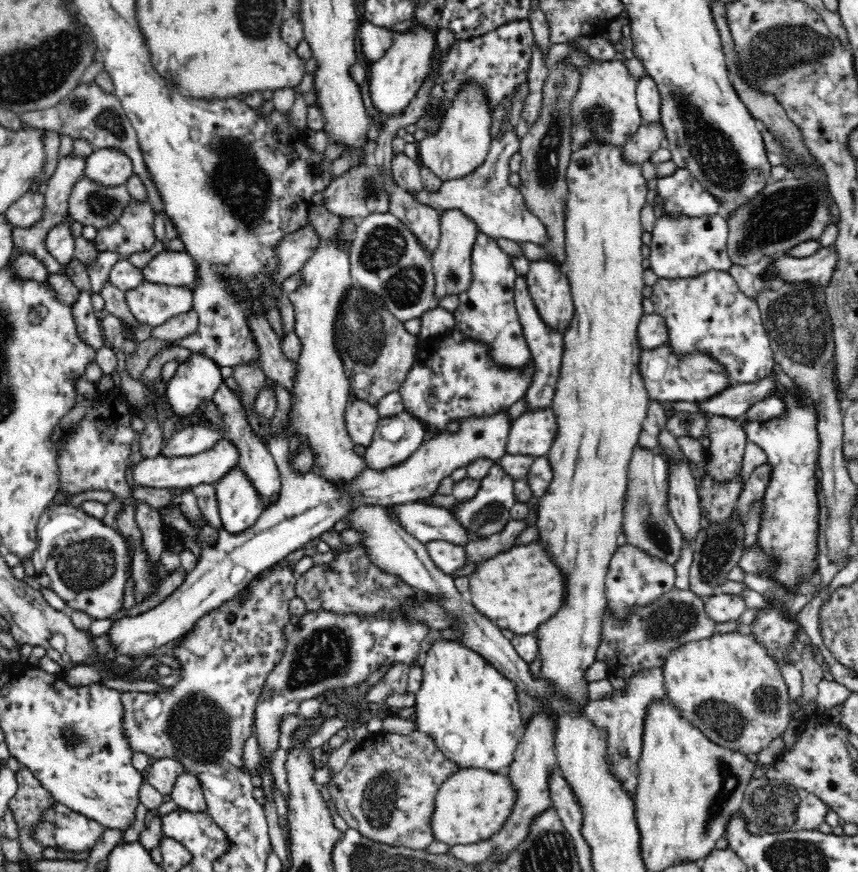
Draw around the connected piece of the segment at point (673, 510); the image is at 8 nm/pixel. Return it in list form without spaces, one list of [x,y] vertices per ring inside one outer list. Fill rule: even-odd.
[[[687,459],[681,463],[670,460],[669,471],[668,509],[682,533],[682,540],[686,541],[690,548],[693,548],[701,529],[701,509],[692,467]]]

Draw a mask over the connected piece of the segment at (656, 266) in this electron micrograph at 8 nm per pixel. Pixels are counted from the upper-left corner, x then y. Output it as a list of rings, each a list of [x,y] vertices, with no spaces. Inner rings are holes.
[[[722,213],[711,217],[657,215],[649,248],[650,269],[658,279],[693,278],[710,270],[728,272],[733,266],[727,254],[729,229]]]

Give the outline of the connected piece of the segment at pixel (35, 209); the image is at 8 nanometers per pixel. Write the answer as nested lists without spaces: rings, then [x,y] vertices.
[[[35,189],[24,193],[4,214],[4,219],[13,229],[30,229],[42,220],[44,195]]]

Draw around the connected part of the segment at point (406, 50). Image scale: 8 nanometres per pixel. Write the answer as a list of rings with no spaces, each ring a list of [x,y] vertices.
[[[414,28],[414,32],[400,34],[393,39],[392,46],[378,62],[371,64],[368,77],[372,105],[380,114],[380,120],[390,120],[401,115],[426,79],[432,62],[434,32],[427,28]]]

